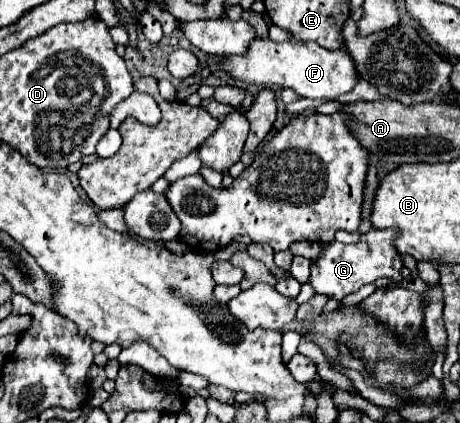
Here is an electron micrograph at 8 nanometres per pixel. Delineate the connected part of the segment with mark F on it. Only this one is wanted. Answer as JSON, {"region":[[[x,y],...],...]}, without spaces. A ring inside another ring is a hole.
{"region":[[[253,39],[253,45],[243,55],[237,57],[219,57],[219,65],[223,71],[229,73],[229,77],[243,81],[247,85],[277,85],[277,87],[289,87],[301,97],[311,97],[311,99],[335,99],[343,93],[349,93],[359,77],[355,71],[355,63],[349,57],[345,49],[329,51],[319,47],[317,43],[309,41],[297,41],[289,39],[283,43],[275,43],[271,39]]]}

